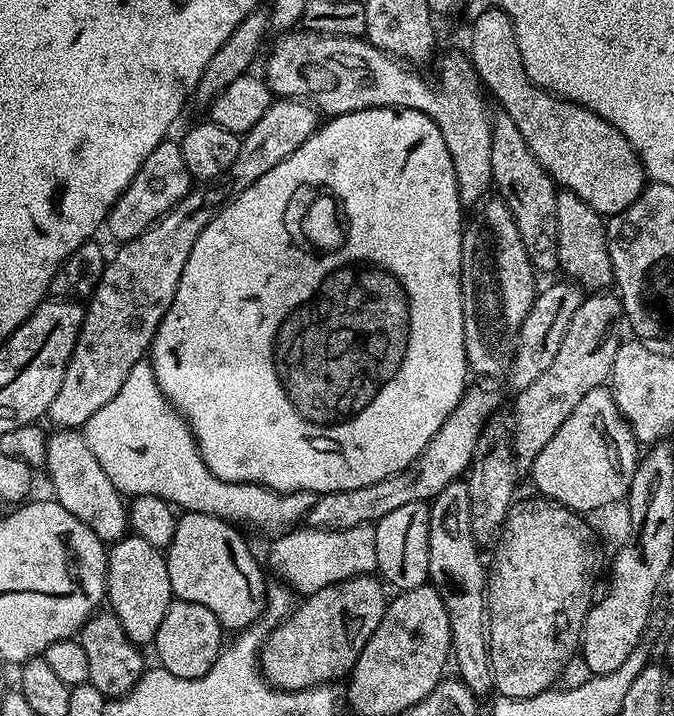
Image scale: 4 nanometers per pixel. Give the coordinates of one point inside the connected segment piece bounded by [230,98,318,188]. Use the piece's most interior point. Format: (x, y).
(288, 122)

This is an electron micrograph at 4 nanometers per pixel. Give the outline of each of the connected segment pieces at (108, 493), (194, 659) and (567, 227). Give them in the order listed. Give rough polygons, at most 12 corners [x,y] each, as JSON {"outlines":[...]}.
{"outlines":[[[81,433],[46,440],[46,468],[56,503],[84,516],[120,512],[125,497],[106,478]],[[173,599],[154,641],[159,667],[187,680],[222,651],[219,618]],[[556,194],[554,256],[581,289],[613,283],[606,224]]]}

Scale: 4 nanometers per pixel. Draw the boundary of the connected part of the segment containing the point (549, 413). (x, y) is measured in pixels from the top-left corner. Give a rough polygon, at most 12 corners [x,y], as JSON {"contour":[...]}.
{"contour":[[617,295],[581,299],[554,362],[515,393],[533,464],[590,390],[609,383]]}

